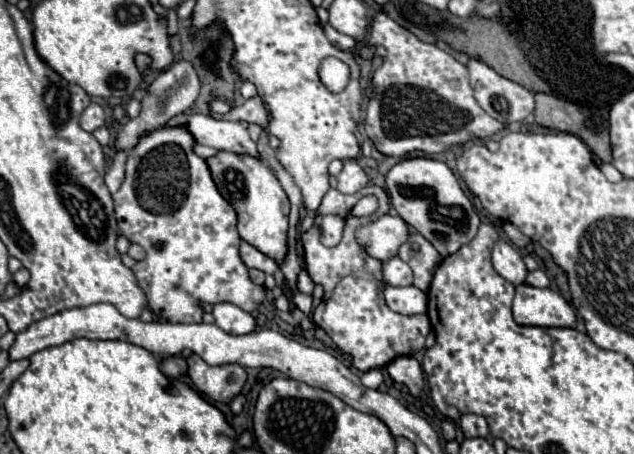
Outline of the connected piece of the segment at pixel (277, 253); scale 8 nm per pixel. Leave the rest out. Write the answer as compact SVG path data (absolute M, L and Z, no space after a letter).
M222 150L216 156L206 158L206 162L208 162L210 174L212 174L212 180L218 192L230 202L230 206L238 214L240 238L256 246L266 256L274 258L278 264L282 264L284 254L286 254L286 230L288 230L290 202L278 178L274 176L274 172L260 158L246 156L246 154L234 154L234 152L222 152Z

